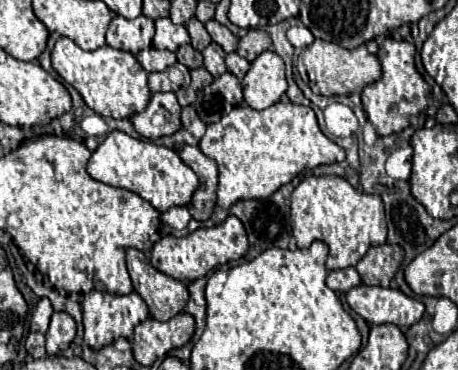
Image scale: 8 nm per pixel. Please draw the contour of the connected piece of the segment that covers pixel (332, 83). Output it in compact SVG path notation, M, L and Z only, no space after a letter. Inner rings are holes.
M314 40L308 48L300 52L302 62L306 64L310 80L316 84L316 90L322 96L340 96L340 94L360 94L368 84L376 82L382 76L380 62L374 54L362 48L346 50L340 44L326 42L326 40Z

